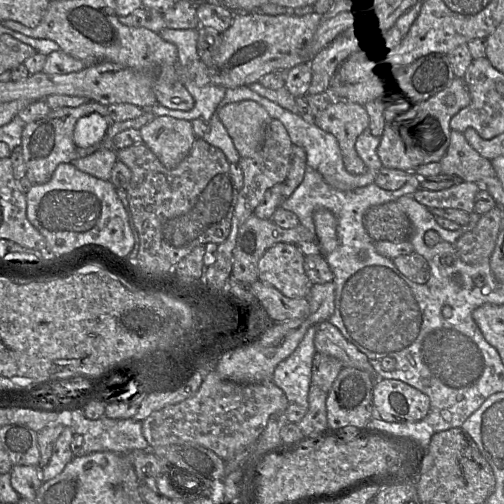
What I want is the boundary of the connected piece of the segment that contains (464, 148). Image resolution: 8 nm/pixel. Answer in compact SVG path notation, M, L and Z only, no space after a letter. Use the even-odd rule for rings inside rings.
M449 129L447 147L440 160L443 174L458 176L463 181L480 184L484 178L496 176L491 160L482 157L465 139L463 132Z

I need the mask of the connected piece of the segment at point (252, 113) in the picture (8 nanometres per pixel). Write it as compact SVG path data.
M252 100L230 103L219 111L219 119L240 157L252 158L262 149L266 128L271 121L263 106Z

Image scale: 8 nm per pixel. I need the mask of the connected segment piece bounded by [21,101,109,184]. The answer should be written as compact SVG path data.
M88 101L78 107L52 109L47 115L27 123L22 131L22 149L26 164L26 176L32 184L48 182L60 163L72 163L74 160L91 155L104 146L104 139L94 145L81 148L73 141L73 131L77 121L91 113L107 116L108 106L96 101Z

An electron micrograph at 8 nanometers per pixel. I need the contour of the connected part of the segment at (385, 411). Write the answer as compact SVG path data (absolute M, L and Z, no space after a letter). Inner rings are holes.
M377 378L373 405L376 416L386 422L417 422L428 414L430 399L400 380Z

